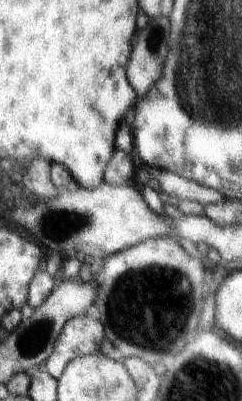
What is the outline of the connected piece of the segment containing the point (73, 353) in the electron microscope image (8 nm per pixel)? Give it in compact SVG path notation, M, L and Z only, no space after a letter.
M86 314L74 316L64 324L55 341L53 352L42 364L42 369L58 381L69 361L99 352L100 343L104 339L103 333L100 320L87 317Z

